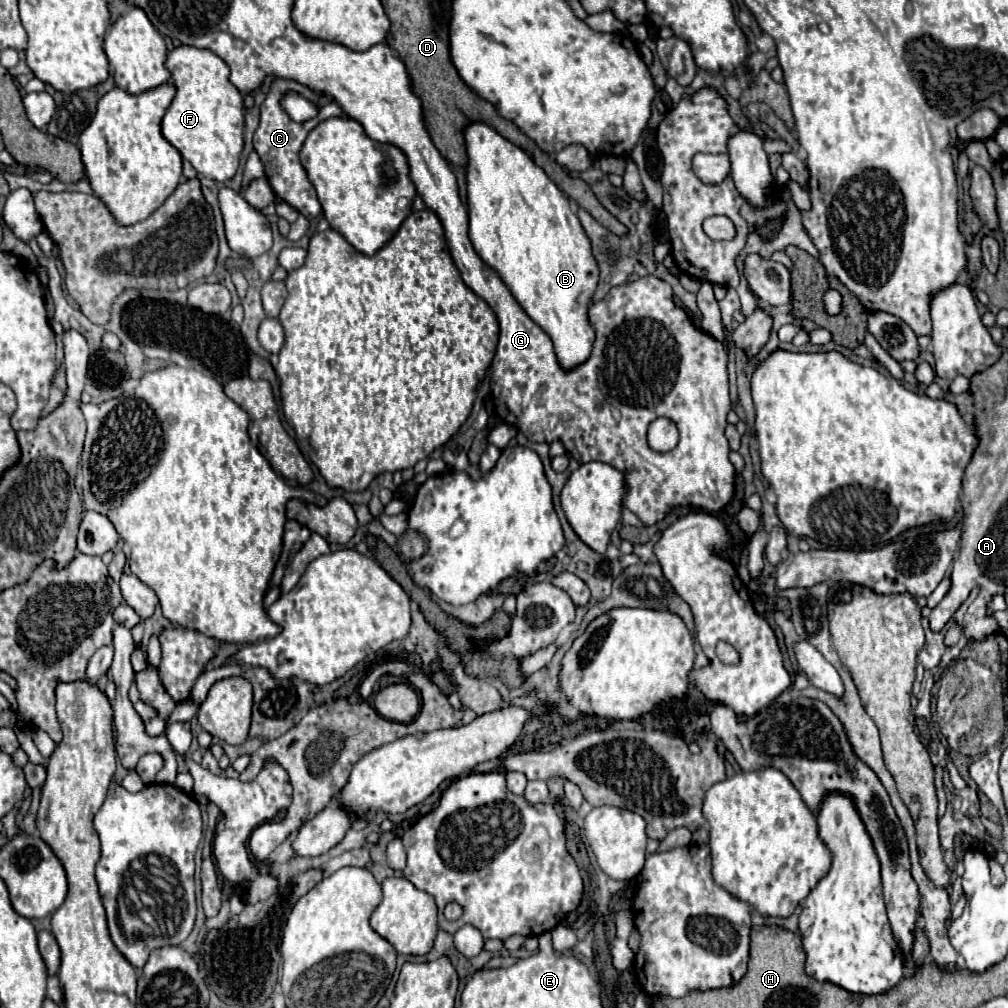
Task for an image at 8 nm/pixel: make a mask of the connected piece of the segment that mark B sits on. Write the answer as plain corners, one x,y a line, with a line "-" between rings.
476,121
470,123
464,129
464,141
466,141
466,153
468,153
466,193
468,193
468,213
470,213
470,241
476,245
476,253
484,259
484,263
488,263
502,277
502,281
508,285
508,289
512,291
512,295
516,297
516,301
522,305
522,309
530,315
530,319
534,323
538,323
550,335
550,339
554,343
554,349
556,349
556,355
560,359
560,365
564,369
572,369
578,363
582,363
582,361
588,359
590,349
592,349
592,343
594,343
594,329
588,323
586,307
588,307
588,301
594,295
594,289
598,285
598,265
596,265
596,259
592,257
590,241
588,241
588,237
586,237
586,233
584,233
584,229
582,229
576,213
572,211
568,197
564,197
564,193
552,183
552,179
548,179
548,175
544,173
544,169
540,169
536,163
532,163
532,159
520,147
516,147
514,143
510,143
508,139
504,139
500,133
496,133
486,123
476,123

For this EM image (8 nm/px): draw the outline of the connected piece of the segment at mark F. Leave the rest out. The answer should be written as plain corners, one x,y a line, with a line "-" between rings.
180,45
168,53
166,69
172,73
176,95
162,119
162,135
196,171
214,181
228,181
238,169
244,147
242,95
228,79
228,65
208,49

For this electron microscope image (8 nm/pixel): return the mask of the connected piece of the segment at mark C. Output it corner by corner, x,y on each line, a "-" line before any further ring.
276,79
276,81
272,83
272,89
268,91
266,101
264,101
262,107
260,107
260,125
258,125
256,133
254,133
254,149
256,149
256,153
258,153
260,159
262,159
262,165
264,165
264,171
266,171
266,179
268,179
268,183
272,185
272,189
276,191
276,195
278,195
282,201
286,201
290,207
294,207
300,215
312,219
312,217
316,217
316,215
320,213
320,203
318,203
318,199
316,199
316,191
314,191
314,187
312,187
312,183
310,183
308,177
306,177
306,171
304,171
302,165
300,165
298,153
300,153
300,149
302,149
302,143
304,143
306,135
308,135
320,121
324,121
324,119
328,119
328,117
338,117
338,115
342,115
342,111
340,111
340,107
338,107
336,103
330,103
330,105
320,107
320,109
324,109
324,115
316,115
314,119
308,119
308,121
304,121
304,123
296,123
296,121
290,119
290,115
282,109
282,103
280,103
282,97
288,95
288,93
298,93
298,95
302,95
304,99
312,101
314,105
318,105
318,99
320,99
314,91
310,91
308,87
304,87
304,85
296,83
296,81

